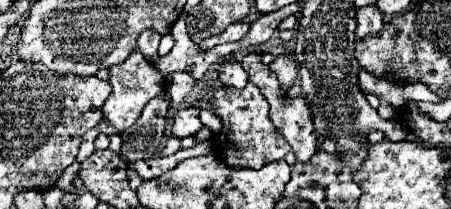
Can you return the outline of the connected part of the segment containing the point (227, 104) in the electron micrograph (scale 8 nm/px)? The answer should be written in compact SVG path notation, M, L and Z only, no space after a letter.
M247 83L243 89L233 89L233 87L219 87L215 89L215 113L217 117L223 119L225 131L221 135L215 135L211 139L211 145L215 149L215 155L223 159L229 167L251 167L251 169L261 169L265 163L279 161L283 159L291 147L275 131L275 125L269 119L269 103L259 91L257 85Z

